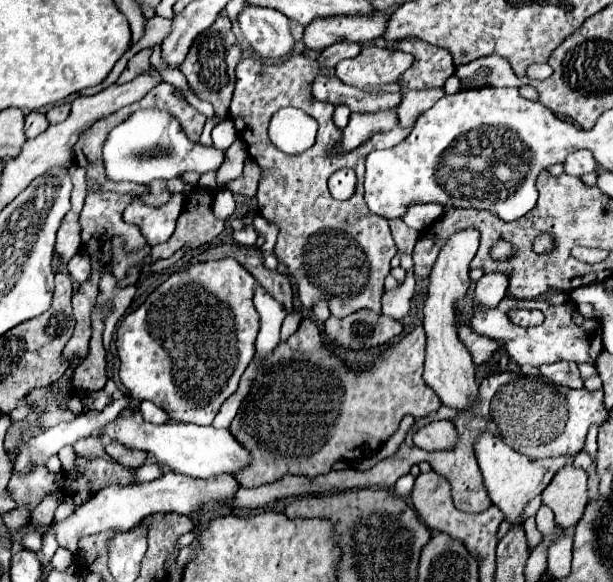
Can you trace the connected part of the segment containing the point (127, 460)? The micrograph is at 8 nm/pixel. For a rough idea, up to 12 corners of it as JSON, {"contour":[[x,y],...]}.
{"contour":[[111,441],[105,451],[113,461],[131,469],[143,465],[145,451],[133,451]]}

